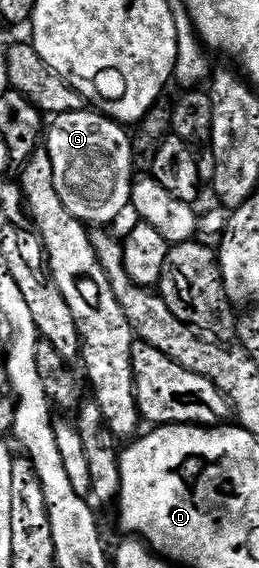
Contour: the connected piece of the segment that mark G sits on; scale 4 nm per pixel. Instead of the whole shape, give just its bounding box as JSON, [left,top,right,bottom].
[44,109,134,225]

